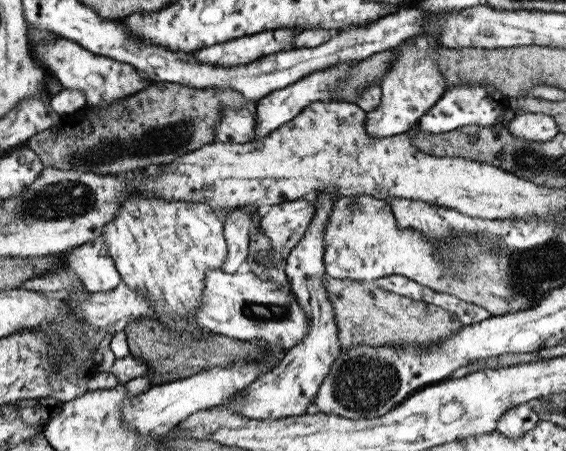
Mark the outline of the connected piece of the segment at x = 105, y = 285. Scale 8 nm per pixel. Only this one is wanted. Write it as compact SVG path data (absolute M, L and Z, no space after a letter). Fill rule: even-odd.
M101 237L68 251L65 265L81 276L90 293L108 292L123 282Z

